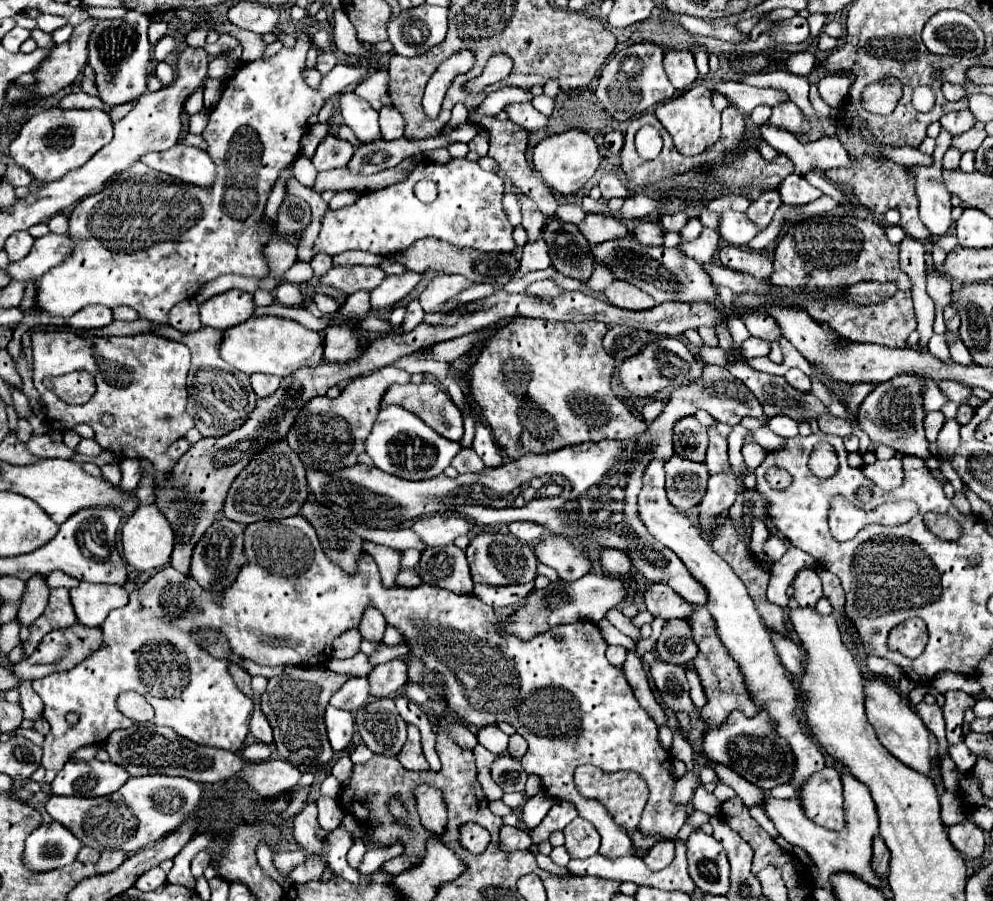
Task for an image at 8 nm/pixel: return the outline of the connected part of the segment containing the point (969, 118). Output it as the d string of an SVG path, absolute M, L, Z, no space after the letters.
M963 109L963 111L953 111L953 113L945 113L939 123L943 125L943 129L947 129L951 135L959 135L967 129L973 127L975 123L975 117L969 113L969 109Z

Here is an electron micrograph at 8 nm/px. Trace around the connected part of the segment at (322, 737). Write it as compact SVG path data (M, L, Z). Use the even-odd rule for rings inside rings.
M321 665L289 667L283 677L269 679L267 691L261 695L259 707L273 729L273 743L281 759L305 767L321 767L333 759L333 749L325 733L323 713L333 691L337 691L347 679L347 675L337 675Z

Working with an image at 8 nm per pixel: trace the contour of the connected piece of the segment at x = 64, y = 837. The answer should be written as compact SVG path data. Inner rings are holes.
M57 821L39 825L25 841L25 865L33 871L47 871L75 861L81 841Z

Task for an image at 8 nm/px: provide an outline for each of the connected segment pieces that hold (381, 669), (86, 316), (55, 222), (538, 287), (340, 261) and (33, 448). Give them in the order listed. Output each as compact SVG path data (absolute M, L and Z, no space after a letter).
M401 659L375 665L373 671L369 673L369 681L371 681L371 695L387 697L407 683L407 665Z
M89 305L81 309L81 313L75 313L73 317L67 317L67 327L71 331L91 331L105 327L113 321L111 309L103 305Z
M59 213L57 217L51 217L51 219L47 221L47 225L49 225L49 229L51 229L53 233L67 233L67 217L65 217L63 213Z
M543 279L543 281L535 281L535 283L531 283L529 287L527 287L527 291L525 291L529 297L539 297L539 299L547 299L547 301L551 301L551 299L557 299L557 297L561 297L561 293L565 293L553 279Z
M347 251L345 255L335 257L335 265L381 265L383 257L361 253L361 251Z
M33 435L31 441L25 443L25 447L35 457L63 457L63 459L71 459L73 453L75 453L65 443L59 443L59 447L55 447L55 443L51 441L49 435Z

